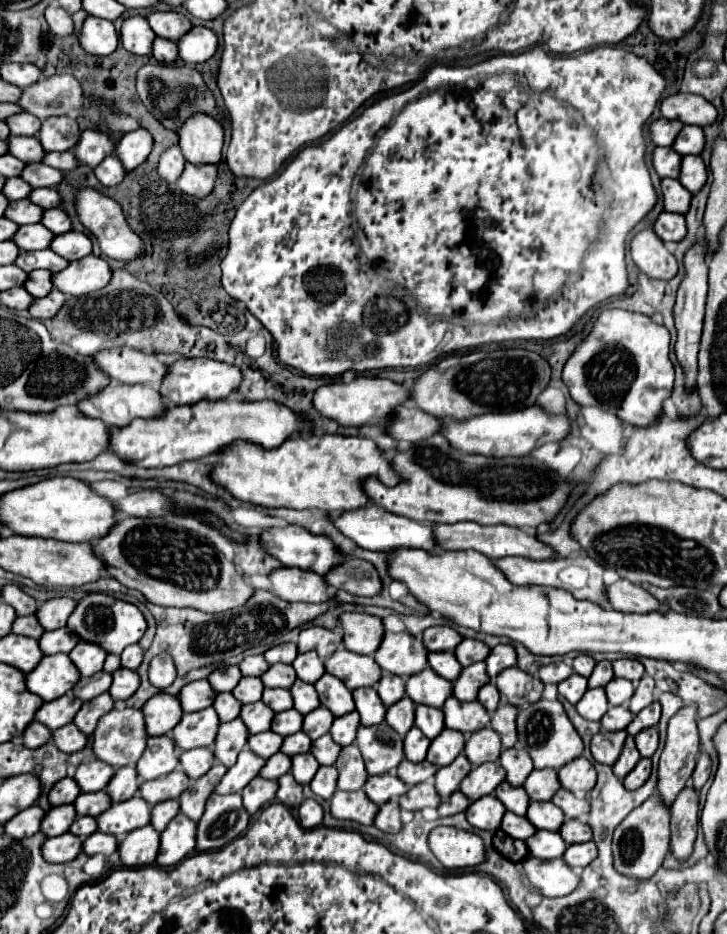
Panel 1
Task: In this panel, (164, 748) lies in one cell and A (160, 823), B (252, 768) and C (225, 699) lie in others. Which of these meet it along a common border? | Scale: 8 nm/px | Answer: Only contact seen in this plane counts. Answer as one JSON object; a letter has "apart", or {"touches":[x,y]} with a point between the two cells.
{"A":"apart","B":"apart","C":"apart"}

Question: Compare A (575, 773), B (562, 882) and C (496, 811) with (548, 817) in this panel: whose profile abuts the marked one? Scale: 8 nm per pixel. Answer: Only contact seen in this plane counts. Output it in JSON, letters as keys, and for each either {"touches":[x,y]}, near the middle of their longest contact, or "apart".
{"A":"apart","B":"apart","C":"apart"}

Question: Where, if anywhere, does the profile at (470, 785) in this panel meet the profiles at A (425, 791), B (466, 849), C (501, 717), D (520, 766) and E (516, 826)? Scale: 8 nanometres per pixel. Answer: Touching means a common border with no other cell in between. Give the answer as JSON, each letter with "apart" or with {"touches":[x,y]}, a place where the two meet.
{"A":"apart","B":"apart","C":"apart","D":{"touches":[503,769]},"E":"apart"}

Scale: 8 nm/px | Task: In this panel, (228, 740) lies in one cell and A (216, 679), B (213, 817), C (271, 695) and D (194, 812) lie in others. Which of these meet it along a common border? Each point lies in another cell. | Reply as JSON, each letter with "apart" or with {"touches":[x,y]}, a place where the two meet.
{"A":"apart","B":"apart","C":"apart","D":{"touches":[222,763]}}

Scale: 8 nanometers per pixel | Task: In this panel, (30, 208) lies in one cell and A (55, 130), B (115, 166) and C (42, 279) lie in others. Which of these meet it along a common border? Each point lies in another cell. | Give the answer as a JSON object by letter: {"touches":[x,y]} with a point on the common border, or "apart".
{"A":"apart","B":"apart","C":"apart"}

